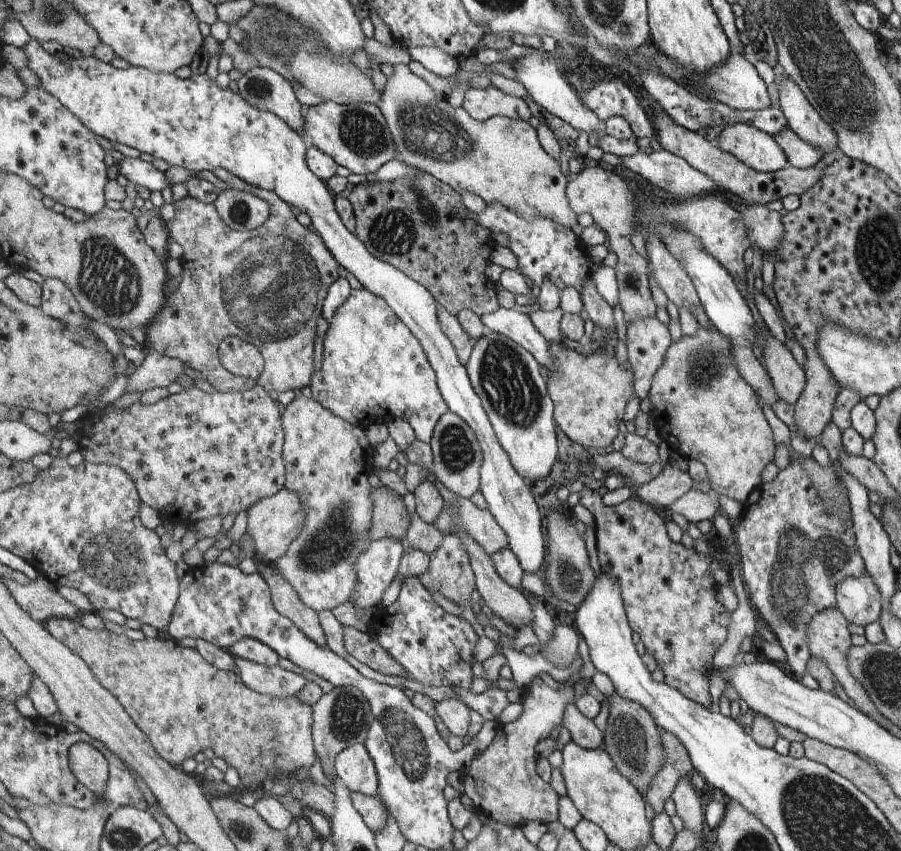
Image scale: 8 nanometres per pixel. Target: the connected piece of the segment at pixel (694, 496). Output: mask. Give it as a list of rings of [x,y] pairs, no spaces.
[[[696,488],[681,496],[670,509],[672,512],[682,514],[689,522],[694,523],[704,519],[712,521],[714,516],[722,512],[717,494],[712,490],[705,493],[696,490]]]

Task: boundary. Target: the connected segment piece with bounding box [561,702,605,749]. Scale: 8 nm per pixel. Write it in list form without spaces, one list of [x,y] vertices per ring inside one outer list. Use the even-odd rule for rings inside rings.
[[[569,702],[566,705],[561,725],[568,728],[571,740],[578,746],[585,749],[603,748],[605,739],[603,732],[596,727],[593,719],[589,719],[581,713],[574,702]]]

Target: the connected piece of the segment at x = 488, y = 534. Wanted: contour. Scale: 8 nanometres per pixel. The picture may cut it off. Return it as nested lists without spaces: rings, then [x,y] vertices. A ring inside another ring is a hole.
[[[457,496],[456,508],[443,507],[434,522],[444,535],[454,529],[464,529],[480,546],[492,556],[508,547],[508,537],[487,508],[480,509],[470,499]]]

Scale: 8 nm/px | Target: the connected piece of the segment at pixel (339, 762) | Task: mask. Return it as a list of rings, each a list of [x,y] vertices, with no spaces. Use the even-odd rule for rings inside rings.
[[[355,744],[335,756],[335,771],[338,780],[349,791],[371,797],[378,794],[378,777],[375,764],[364,744]]]

